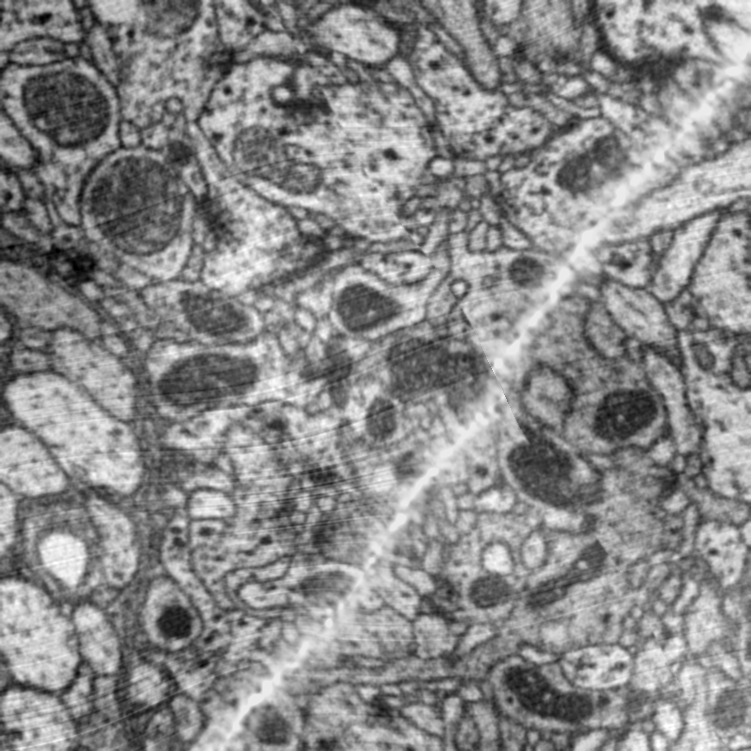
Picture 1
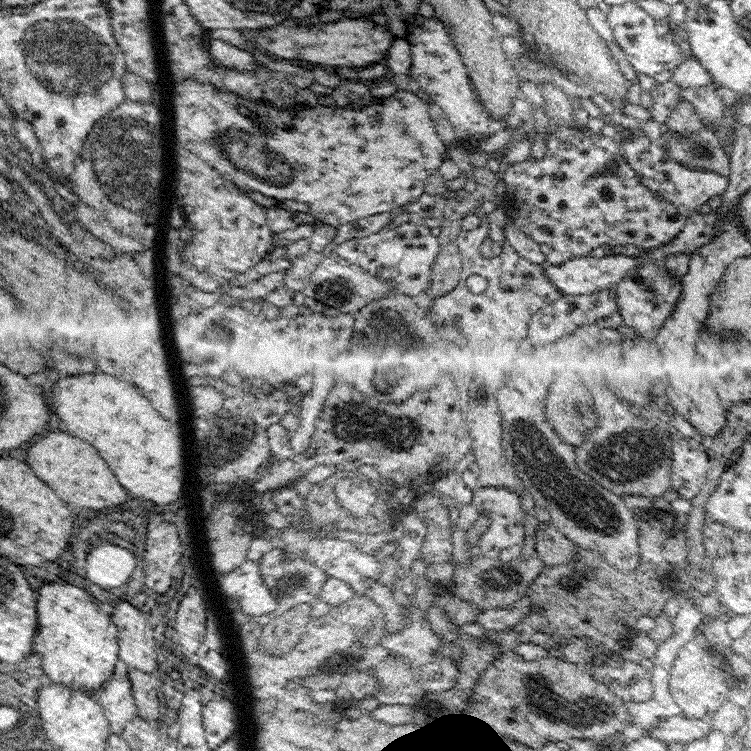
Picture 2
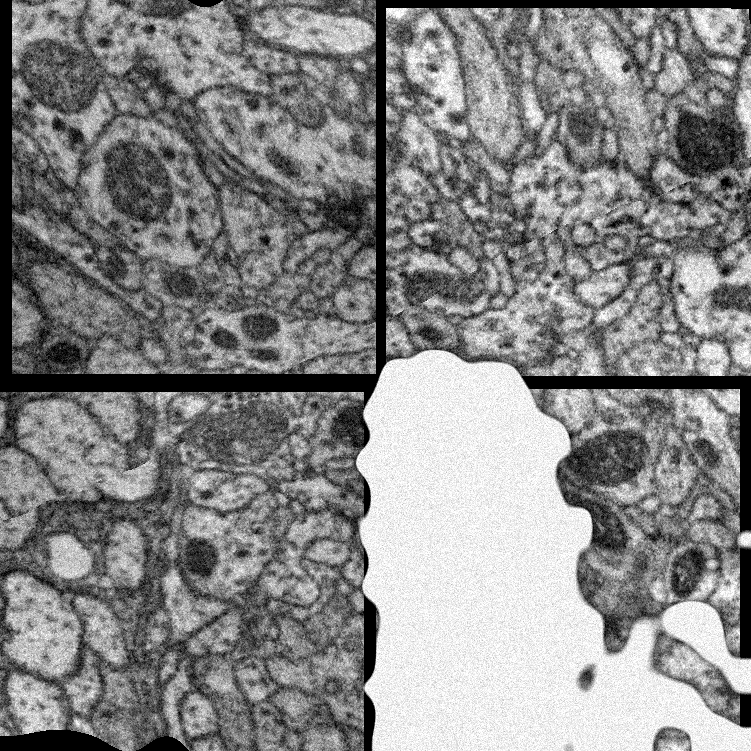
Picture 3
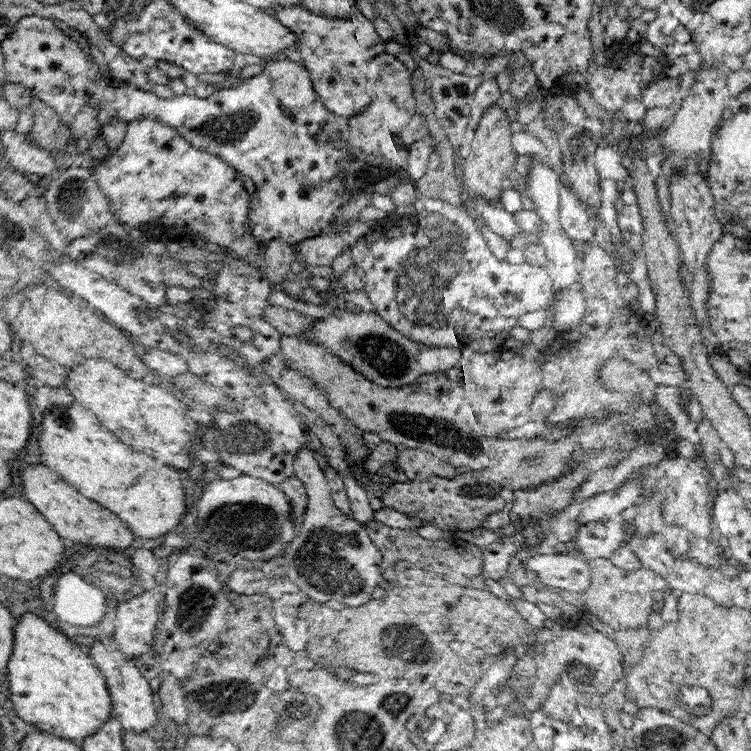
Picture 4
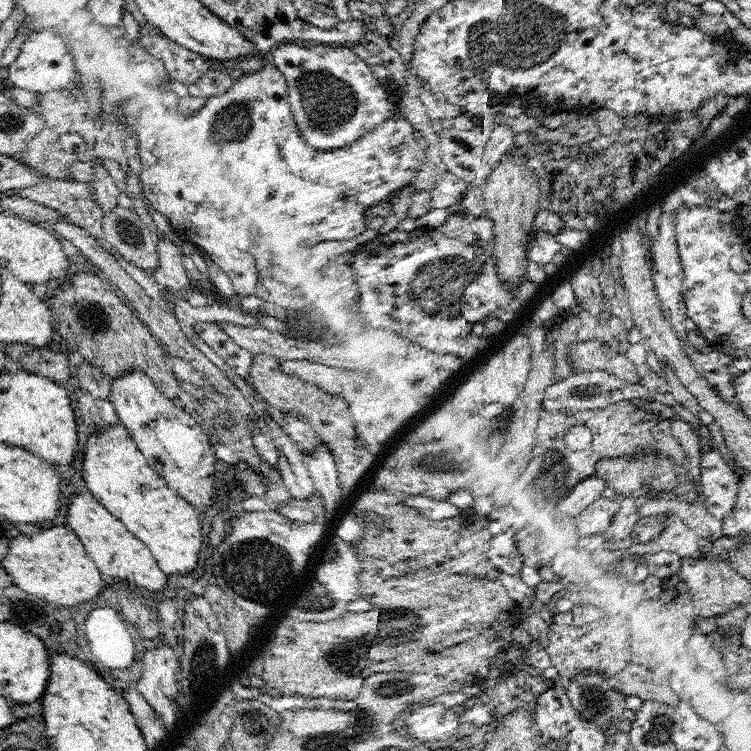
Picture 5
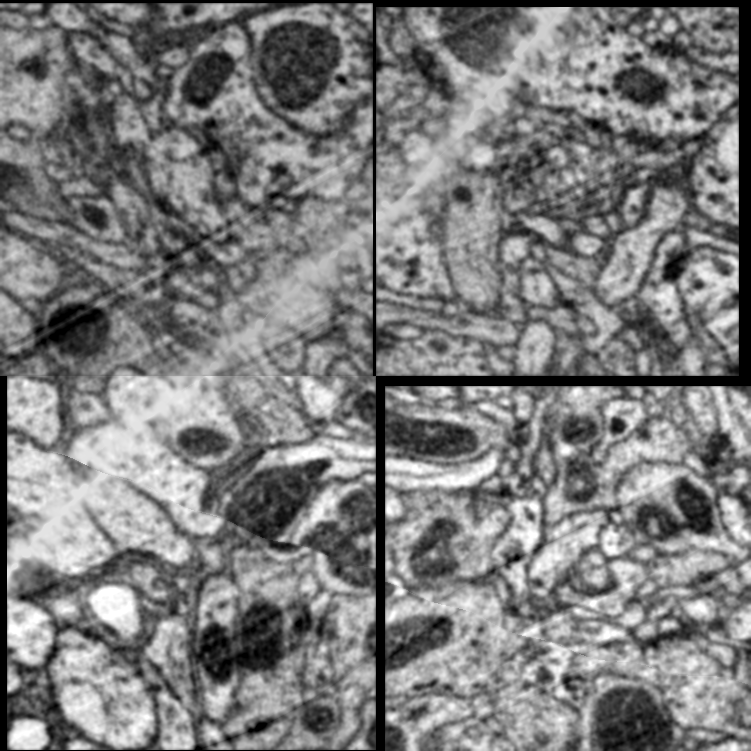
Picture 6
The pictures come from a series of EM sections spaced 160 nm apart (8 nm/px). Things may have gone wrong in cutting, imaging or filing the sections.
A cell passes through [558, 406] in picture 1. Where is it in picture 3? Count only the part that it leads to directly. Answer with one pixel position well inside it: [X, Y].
[568, 406]

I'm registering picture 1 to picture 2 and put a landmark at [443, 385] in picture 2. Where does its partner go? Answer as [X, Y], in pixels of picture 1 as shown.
[432, 422]

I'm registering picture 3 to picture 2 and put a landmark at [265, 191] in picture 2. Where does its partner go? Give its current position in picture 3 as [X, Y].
[290, 197]

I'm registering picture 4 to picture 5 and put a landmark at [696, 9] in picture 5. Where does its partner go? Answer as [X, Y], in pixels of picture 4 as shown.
[658, 18]

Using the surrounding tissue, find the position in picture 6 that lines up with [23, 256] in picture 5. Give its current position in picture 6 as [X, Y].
[2, 266]

